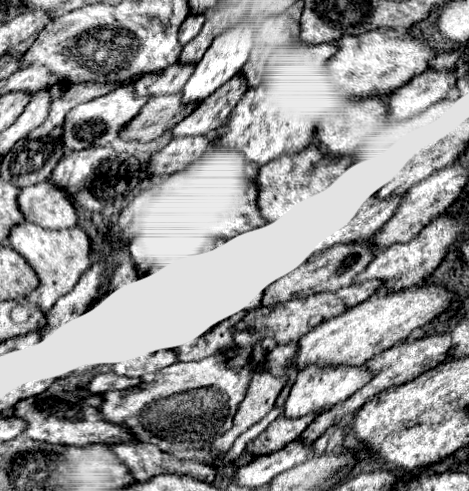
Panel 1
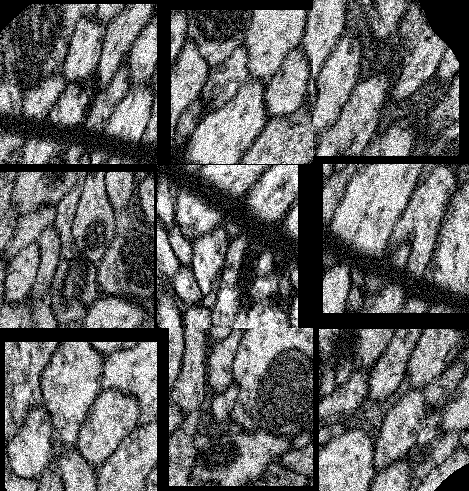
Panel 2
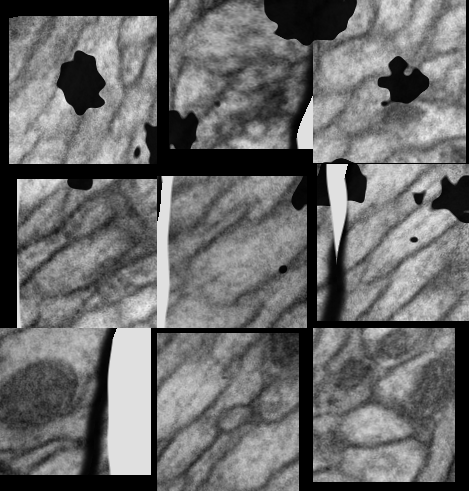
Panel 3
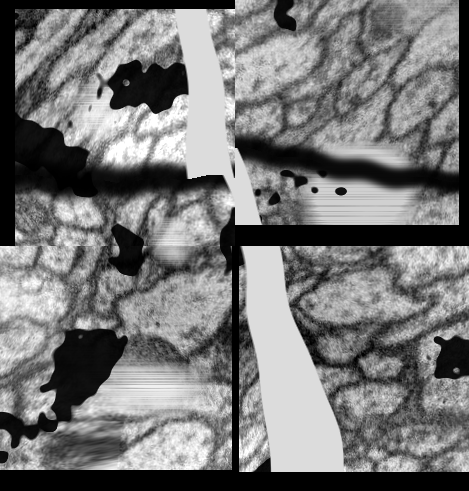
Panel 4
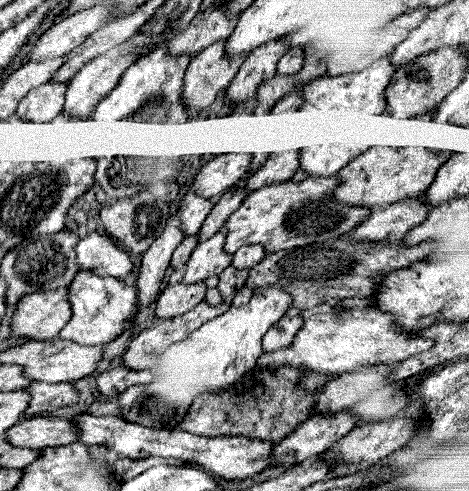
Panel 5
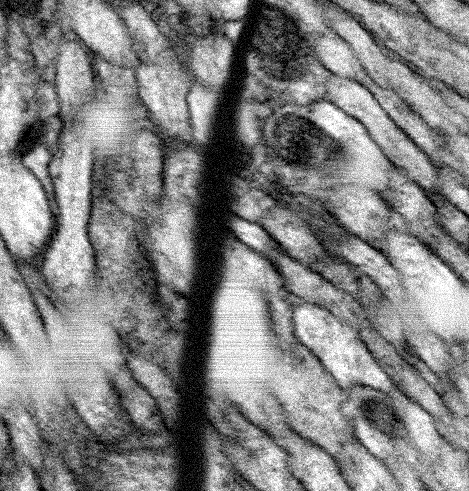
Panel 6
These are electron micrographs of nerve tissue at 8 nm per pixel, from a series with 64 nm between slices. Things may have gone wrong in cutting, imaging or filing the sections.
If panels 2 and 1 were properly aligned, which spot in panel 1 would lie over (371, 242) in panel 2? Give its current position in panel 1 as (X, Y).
(368, 342)

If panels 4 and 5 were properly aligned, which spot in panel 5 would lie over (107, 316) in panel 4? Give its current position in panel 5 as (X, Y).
(131, 371)

